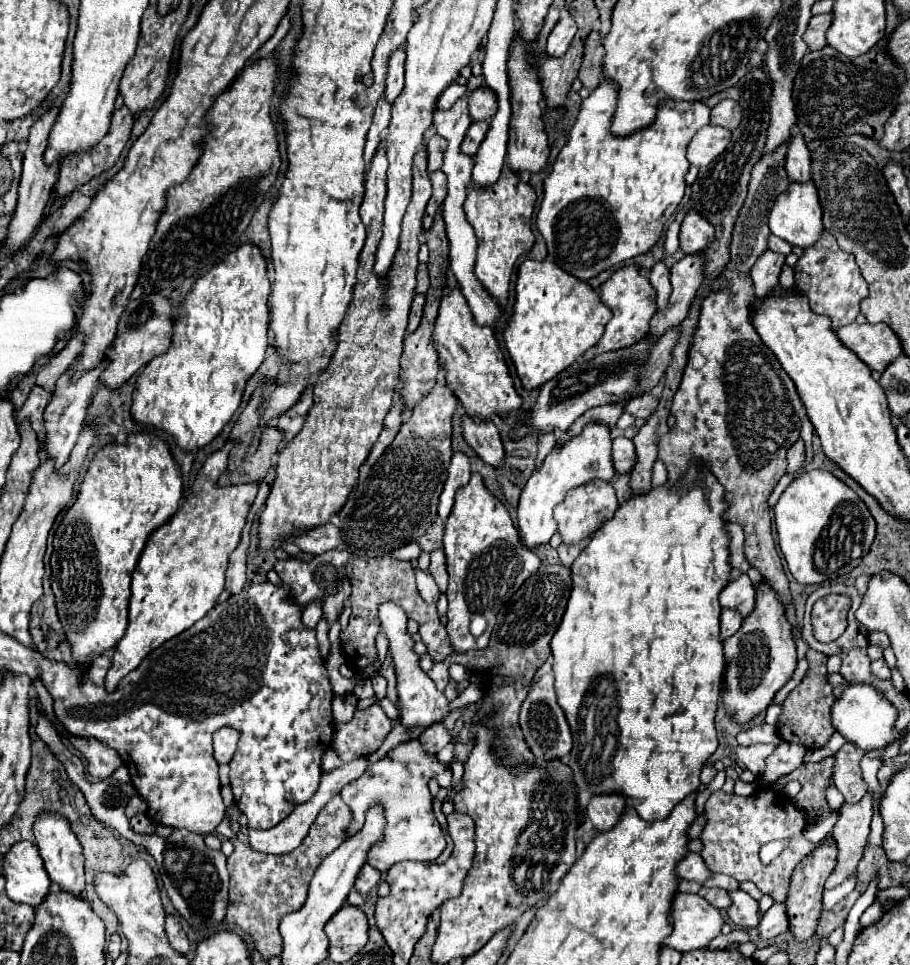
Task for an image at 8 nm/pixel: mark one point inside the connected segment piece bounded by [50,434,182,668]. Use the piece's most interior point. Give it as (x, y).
(130, 490)

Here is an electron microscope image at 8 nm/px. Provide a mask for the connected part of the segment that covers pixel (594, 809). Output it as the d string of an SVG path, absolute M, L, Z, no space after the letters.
M616 792L596 794L590 798L586 806L586 816L592 820L596 830L604 832L604 830L610 830L618 822L624 806L626 806L626 796L622 794L616 794Z

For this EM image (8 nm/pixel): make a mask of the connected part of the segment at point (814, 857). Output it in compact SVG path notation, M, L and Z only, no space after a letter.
M828 834L816 848L812 854L808 854L796 868L794 874L790 876L790 888L788 888L788 898L786 898L786 908L790 914L790 930L796 936L796 940L806 940L814 934L818 918L820 918L820 906L822 906L822 888L826 878L830 876L830 872L836 866L836 858L838 858L838 846L832 834Z

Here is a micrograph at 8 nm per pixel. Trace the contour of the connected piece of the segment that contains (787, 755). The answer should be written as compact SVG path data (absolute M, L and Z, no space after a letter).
M782 742L766 760L766 772L762 774L762 778L774 784L780 776L796 770L804 762L804 754L806 754L804 746L798 746L794 742Z

